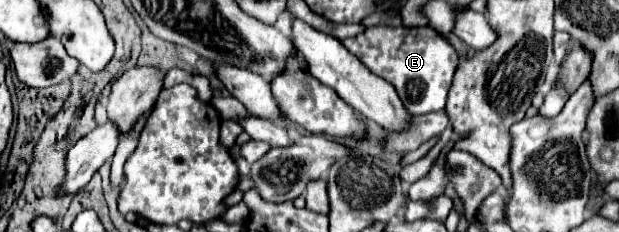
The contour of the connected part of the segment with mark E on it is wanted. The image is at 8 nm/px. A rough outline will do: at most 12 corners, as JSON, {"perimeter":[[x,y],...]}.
{"perimeter":[[372,26],[342,44],[410,114],[444,108],[458,54],[436,30]]}

